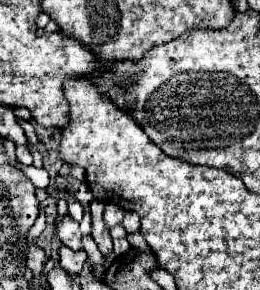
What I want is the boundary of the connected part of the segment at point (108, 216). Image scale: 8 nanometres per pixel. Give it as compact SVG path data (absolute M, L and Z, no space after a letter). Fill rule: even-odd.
M105 204L103 220L105 220L105 224L107 224L109 228L113 228L113 226L121 224L121 220L123 220L123 214L125 214L125 210L123 210L123 208L119 208L117 204Z

